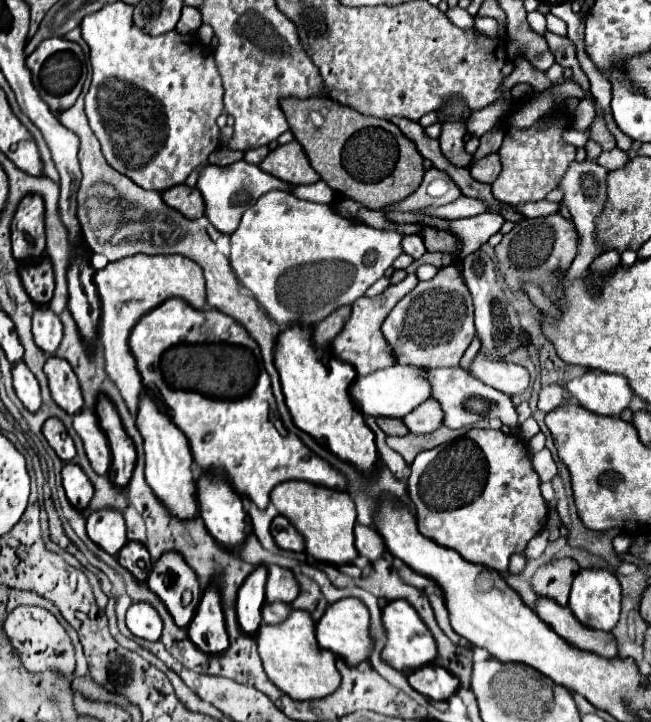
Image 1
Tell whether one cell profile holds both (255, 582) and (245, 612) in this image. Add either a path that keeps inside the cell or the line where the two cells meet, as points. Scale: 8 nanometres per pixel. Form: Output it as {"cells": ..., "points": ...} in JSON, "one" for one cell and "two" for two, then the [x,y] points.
{"cells":"one","points":[[248,613]]}

